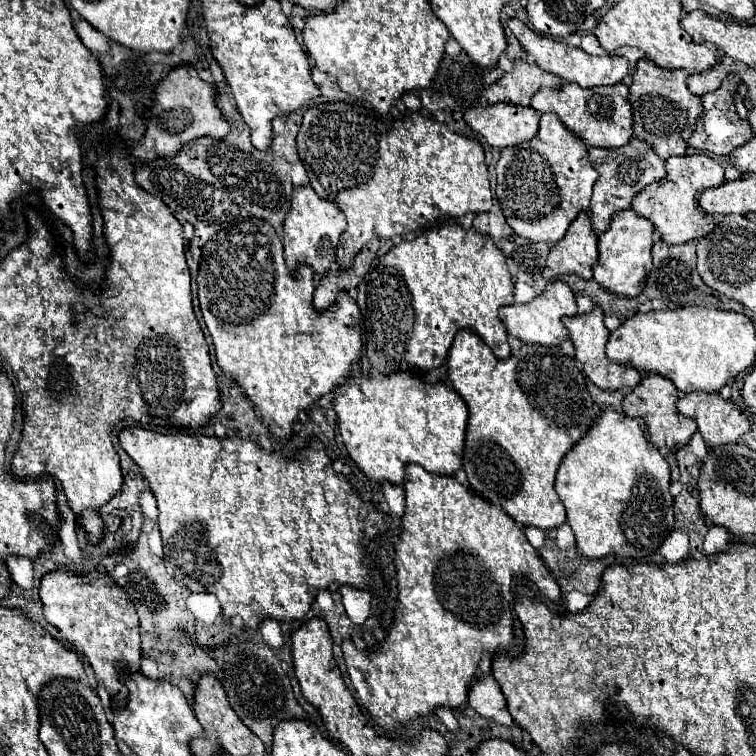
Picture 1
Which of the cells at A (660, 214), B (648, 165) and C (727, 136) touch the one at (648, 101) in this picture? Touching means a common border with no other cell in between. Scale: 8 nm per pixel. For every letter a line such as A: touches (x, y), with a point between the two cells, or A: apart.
A: touches (675, 155)
B: touches (651, 145)
C: touches (697, 120)

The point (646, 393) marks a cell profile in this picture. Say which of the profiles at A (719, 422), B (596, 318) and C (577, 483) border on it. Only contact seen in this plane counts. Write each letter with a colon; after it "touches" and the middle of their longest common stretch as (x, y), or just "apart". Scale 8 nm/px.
A: touches (685, 414)
B: touches (639, 382)
C: touches (645, 425)

